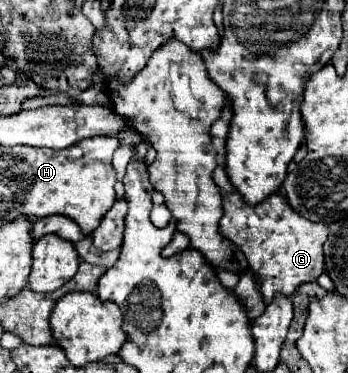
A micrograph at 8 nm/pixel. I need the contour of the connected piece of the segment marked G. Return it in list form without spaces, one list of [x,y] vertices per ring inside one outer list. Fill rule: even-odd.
[[[227,100],[225,110],[221,112],[219,120],[211,128],[213,148],[217,152],[217,168],[213,172],[213,182],[219,186],[223,196],[223,218],[219,222],[219,230],[223,236],[227,236],[243,250],[249,268],[257,274],[263,300],[265,304],[269,304],[275,292],[291,296],[299,284],[315,282],[319,278],[319,274],[323,272],[323,244],[327,240],[329,228],[323,222],[311,222],[305,220],[301,214],[293,212],[285,196],[279,192],[267,196],[257,206],[251,206],[243,200],[243,196],[231,186],[229,176],[225,172],[225,158],[227,158],[225,144],[227,144],[231,118],[233,118],[233,108],[231,102]]]

